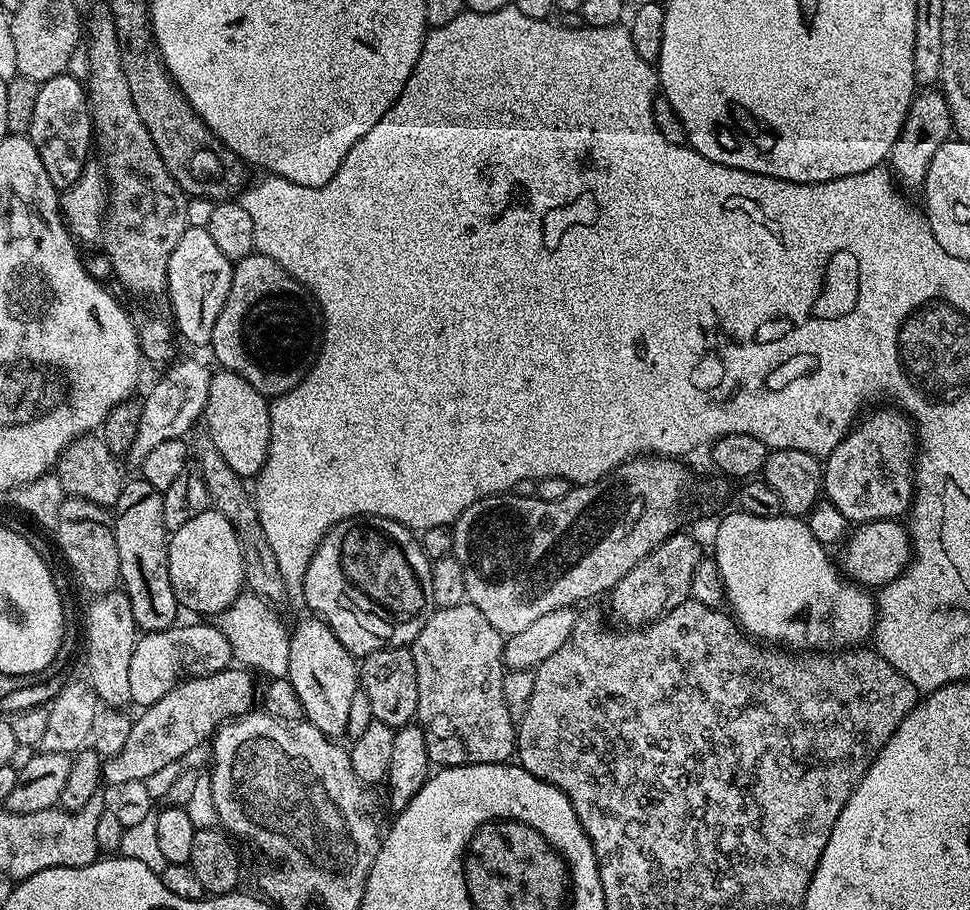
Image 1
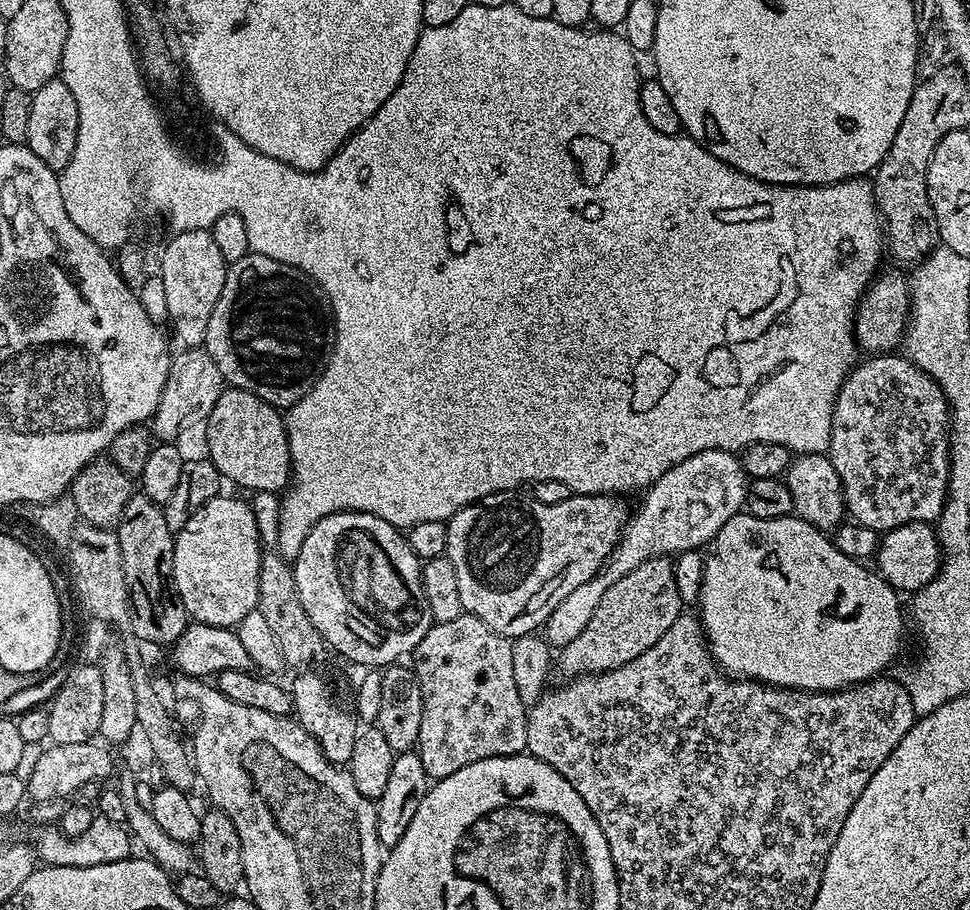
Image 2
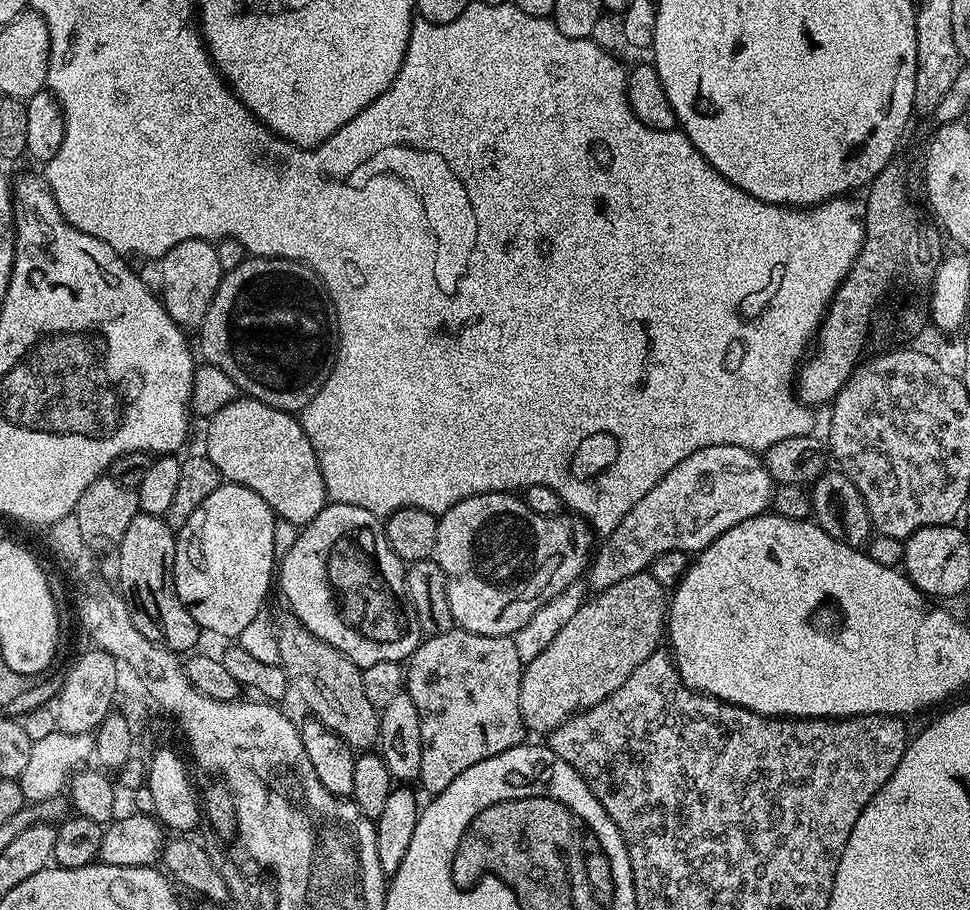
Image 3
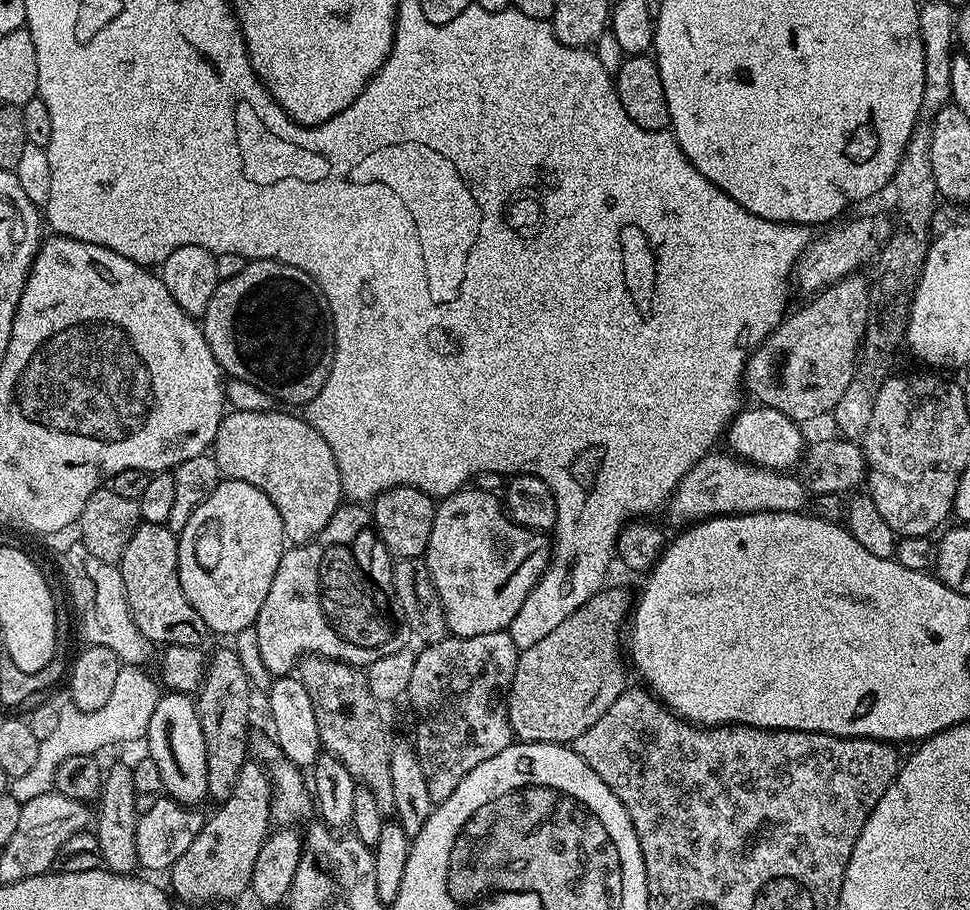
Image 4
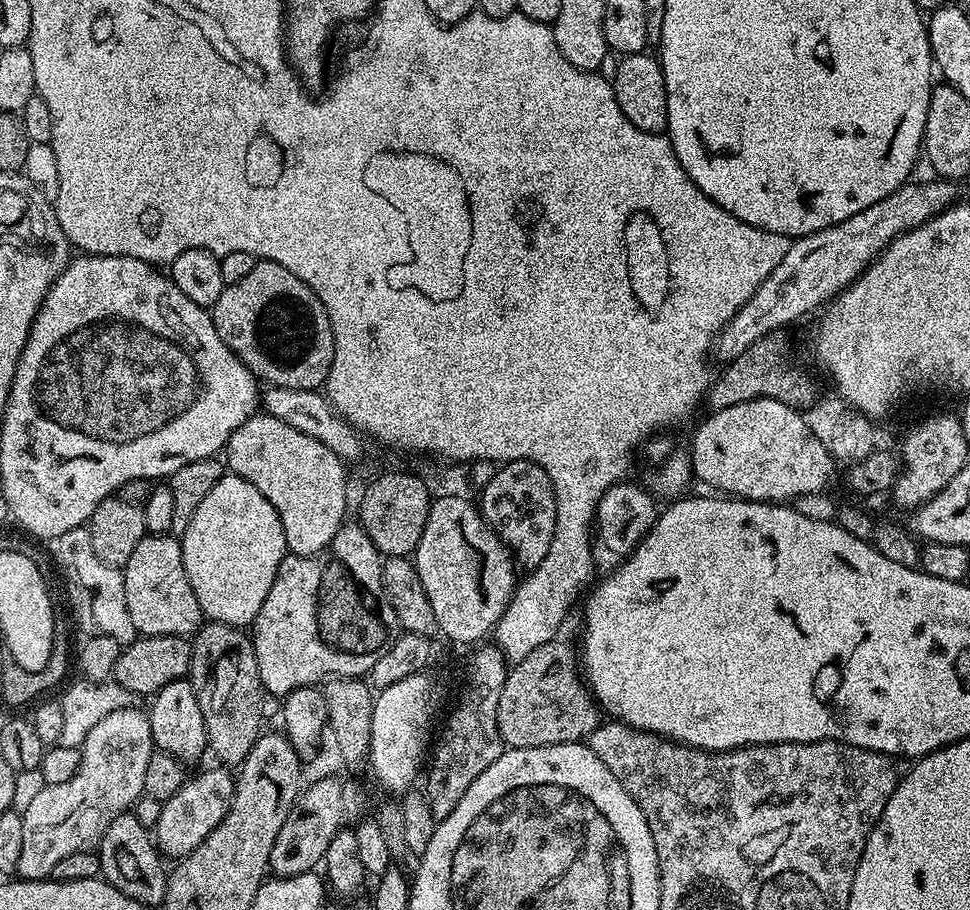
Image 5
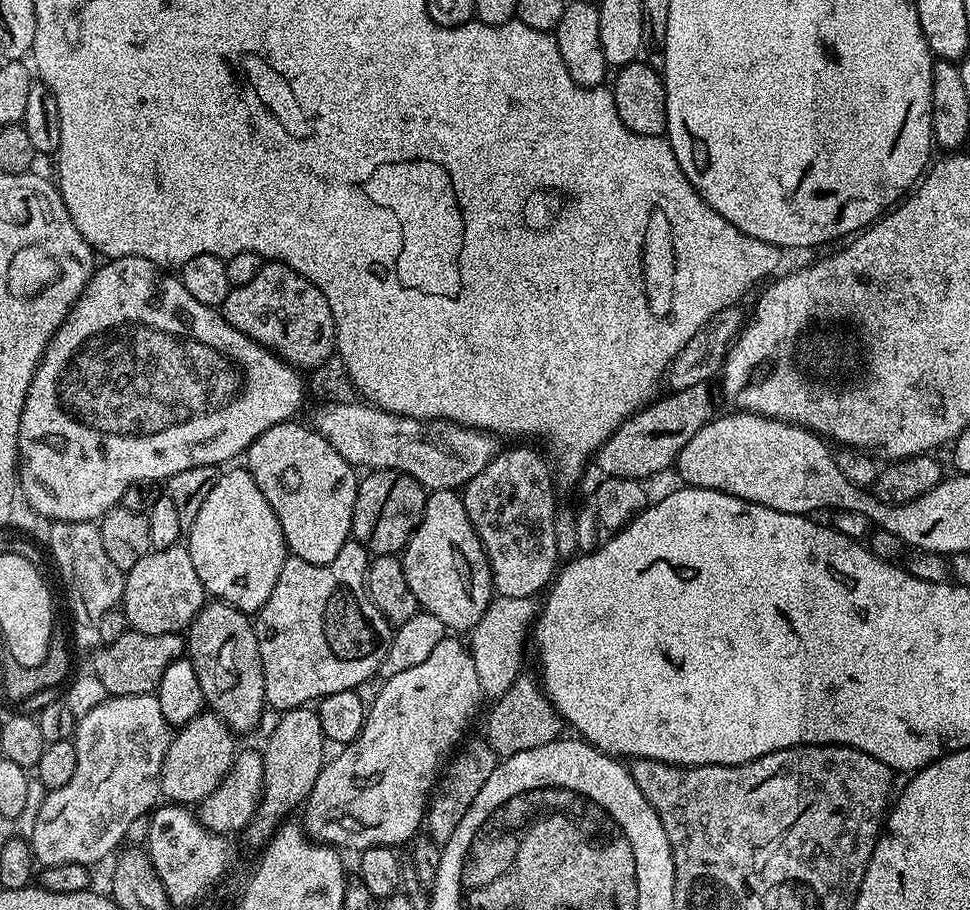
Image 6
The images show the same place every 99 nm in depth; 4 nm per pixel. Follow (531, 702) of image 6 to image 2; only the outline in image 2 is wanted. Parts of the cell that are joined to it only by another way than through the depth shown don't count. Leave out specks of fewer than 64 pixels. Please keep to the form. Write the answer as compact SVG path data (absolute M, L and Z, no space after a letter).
M654 556L630 570L626 578L618 578L618 582L602 594L602 602L598 602L598 610L594 610L590 622L586 622L586 630L559 649L558 668L560 664L564 678L621 668L626 662L638 658L638 654L650 650L650 646L674 626L682 614L682 605L672 566L669 557Z

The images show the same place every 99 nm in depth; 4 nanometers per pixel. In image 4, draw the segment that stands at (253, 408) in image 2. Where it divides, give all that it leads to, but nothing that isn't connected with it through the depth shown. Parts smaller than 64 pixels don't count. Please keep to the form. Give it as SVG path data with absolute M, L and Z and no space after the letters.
M273 410L270 412L237 412L229 411L221 420L214 445L214 455L221 473L227 479L250 482L250 486L258 486L270 502L274 502L274 510L278 510L278 518L282 518L285 537L293 545L306 544L315 538L330 522L342 503L340 487L340 471L334 462L334 456L322 434L314 430L307 419L291 416L291 411Z

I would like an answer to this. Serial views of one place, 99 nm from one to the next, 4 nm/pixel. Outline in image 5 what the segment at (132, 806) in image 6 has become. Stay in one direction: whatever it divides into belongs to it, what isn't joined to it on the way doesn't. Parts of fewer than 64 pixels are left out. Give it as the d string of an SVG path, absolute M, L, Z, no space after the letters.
M136 706L116 710L106 714L89 734L80 749L80 766L78 774L70 778L70 782L61 784L45 784L33 799L30 806L22 814L22 855L18 857L15 875L21 880L49 879L55 864L61 858L75 852L90 852L99 849L100 839L106 834L110 822L121 812L127 812L136 801L144 795L146 782L146 765L154 751L152 743L152 727L148 721L147 711L139 710Z

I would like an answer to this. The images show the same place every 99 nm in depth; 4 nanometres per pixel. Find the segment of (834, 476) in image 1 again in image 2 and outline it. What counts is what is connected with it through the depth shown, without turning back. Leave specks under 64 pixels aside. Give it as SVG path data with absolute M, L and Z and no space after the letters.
M878 354L857 363L836 395L827 455L842 482L849 517L883 534L914 521L937 521L948 495L950 413L944 392L911 360L900 354Z

